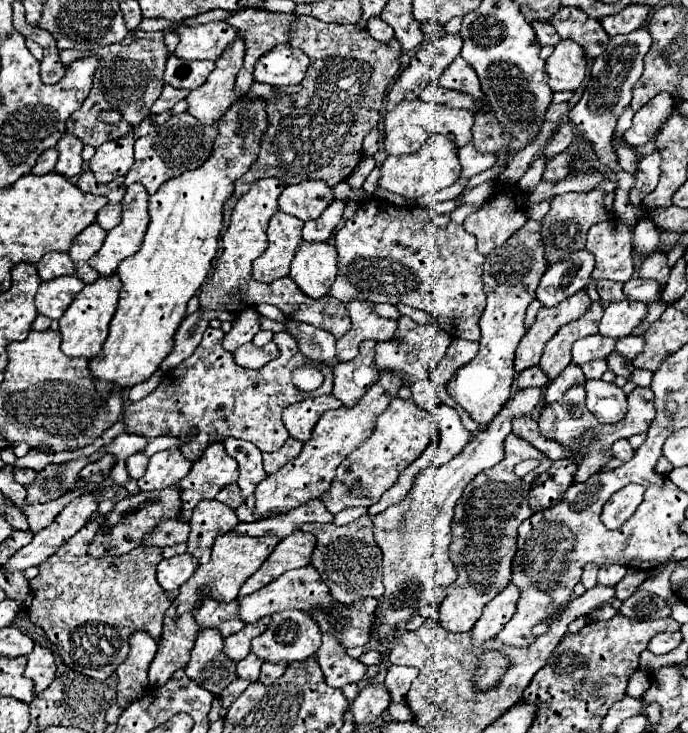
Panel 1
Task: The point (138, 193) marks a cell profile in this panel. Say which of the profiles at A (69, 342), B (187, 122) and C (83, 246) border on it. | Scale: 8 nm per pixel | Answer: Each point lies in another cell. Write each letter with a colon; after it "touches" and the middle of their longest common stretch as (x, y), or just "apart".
A: touches (108, 275)
B: touches (142, 184)
C: touches (94, 254)

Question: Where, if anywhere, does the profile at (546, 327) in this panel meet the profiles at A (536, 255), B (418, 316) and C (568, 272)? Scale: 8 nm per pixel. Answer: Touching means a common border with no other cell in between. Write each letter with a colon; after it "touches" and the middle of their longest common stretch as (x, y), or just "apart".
A: touches (515, 351)
B: apart
C: touches (563, 300)

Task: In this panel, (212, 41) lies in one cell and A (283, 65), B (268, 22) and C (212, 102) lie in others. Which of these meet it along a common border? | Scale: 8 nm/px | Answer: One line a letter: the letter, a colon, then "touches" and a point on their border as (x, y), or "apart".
A: apart
B: touches (232, 26)
C: touches (226, 46)

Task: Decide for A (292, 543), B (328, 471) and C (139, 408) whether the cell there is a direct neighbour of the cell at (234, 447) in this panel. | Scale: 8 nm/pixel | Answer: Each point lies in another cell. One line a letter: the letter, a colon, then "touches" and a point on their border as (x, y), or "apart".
A: apart
B: touches (259, 482)
C: touches (244, 440)

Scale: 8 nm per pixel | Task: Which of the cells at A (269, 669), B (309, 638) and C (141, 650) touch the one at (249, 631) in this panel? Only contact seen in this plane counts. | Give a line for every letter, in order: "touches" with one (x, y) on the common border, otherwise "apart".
A: apart
B: touches (260, 634)
C: apart

